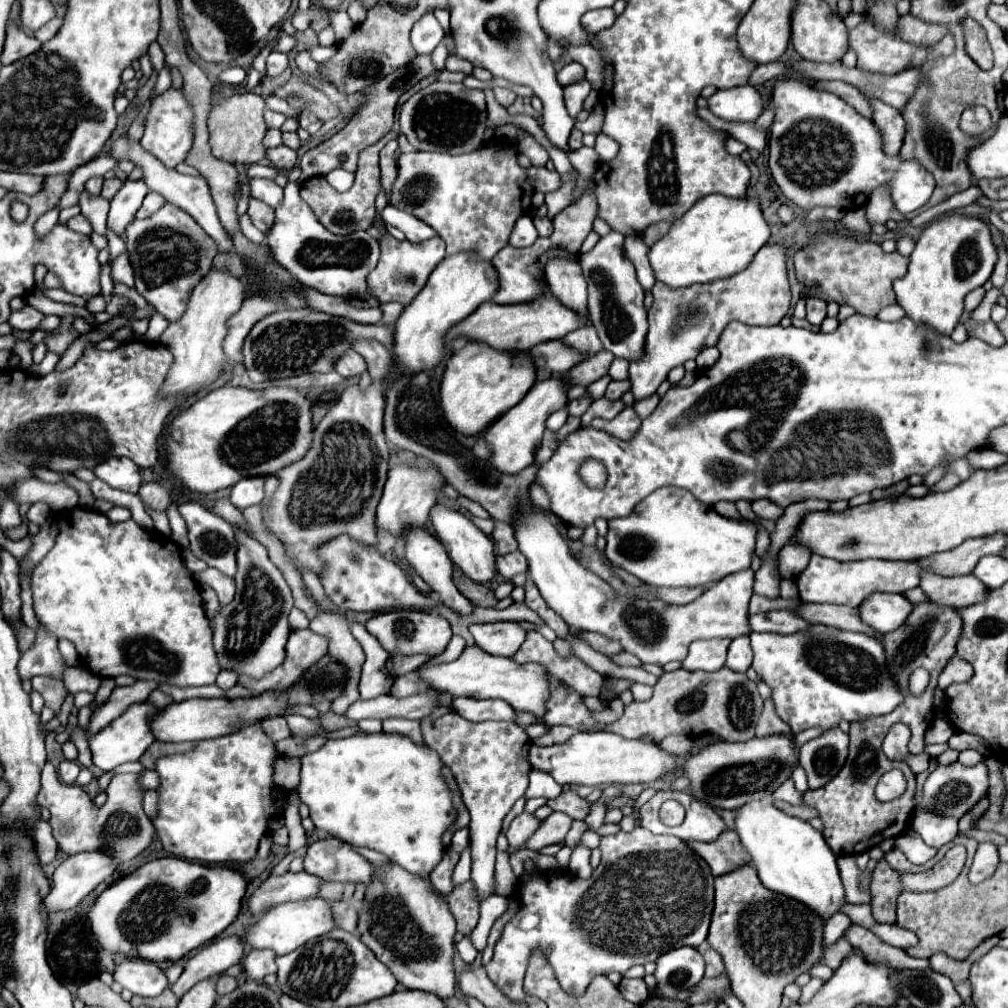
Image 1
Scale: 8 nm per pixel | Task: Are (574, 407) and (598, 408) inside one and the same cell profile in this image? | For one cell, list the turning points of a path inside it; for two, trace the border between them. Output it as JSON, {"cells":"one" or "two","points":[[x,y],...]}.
{"cells":"two","points":[[581,418],[582,415],[584,415],[584,413],[589,409],[589,406],[592,404],[593,400]]}

